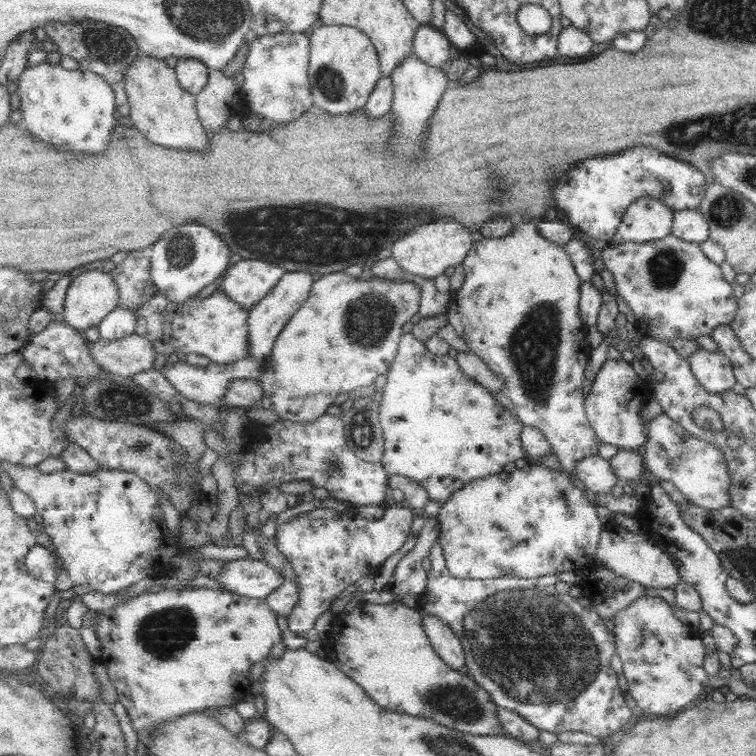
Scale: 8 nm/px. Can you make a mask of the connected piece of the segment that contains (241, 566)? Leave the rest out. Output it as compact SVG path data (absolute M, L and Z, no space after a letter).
M250 558L226 561L222 575L217 578L220 584L226 586L226 591L236 592L242 596L267 599L274 594L286 577L282 572L266 561Z

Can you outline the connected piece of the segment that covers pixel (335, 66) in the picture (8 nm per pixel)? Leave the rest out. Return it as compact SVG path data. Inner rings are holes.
M321 23L310 34L313 44L310 77L316 106L330 114L350 114L363 110L385 78L377 45L361 28L346 25Z

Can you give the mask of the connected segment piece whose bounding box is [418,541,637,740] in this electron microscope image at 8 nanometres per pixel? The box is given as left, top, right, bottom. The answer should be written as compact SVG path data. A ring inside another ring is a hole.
M440 541L434 545L431 553L433 567L429 571L429 587L426 592L419 597L418 606L424 614L432 614L438 616L454 628L454 632L462 638L466 648L466 656L469 668L469 676L474 678L482 688L486 688L490 692L494 702L497 702L499 707L512 709L514 712L522 715L522 718L532 723L540 731L548 730L558 734L571 730L574 732L586 732L592 736L597 736L599 739L605 740L614 732L626 726L629 720L636 718L637 712L628 705L624 700L623 690L619 687L616 671L611 667L611 658L615 653L615 638L611 630L606 627L604 620L596 611L590 611L586 608L586 600L578 600L578 596L570 596L570 592L558 592L557 584L562 582L562 576L559 574L546 575L537 579L522 578L516 576L504 576L497 579L468 579L454 576L449 568L449 562L445 556L445 548Z

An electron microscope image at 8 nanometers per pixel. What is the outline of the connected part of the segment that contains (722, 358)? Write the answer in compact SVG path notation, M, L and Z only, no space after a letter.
M704 348L692 352L686 357L692 373L696 375L699 383L706 391L718 394L730 391L736 379L732 372L732 363L726 355L719 350L716 352L708 351Z

